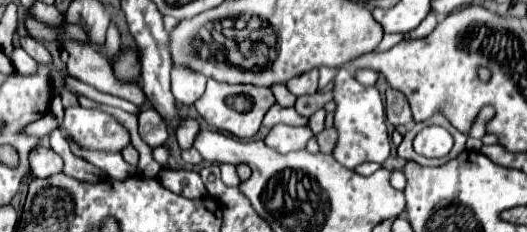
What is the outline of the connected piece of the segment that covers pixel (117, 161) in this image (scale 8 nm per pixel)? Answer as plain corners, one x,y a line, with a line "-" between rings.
71,143
71,149
75,155
83,157
85,161
97,165
99,169
103,169
109,177
113,179
127,179
129,175
135,175
135,167
129,165
121,153
99,153
99,151
81,151
77,145

